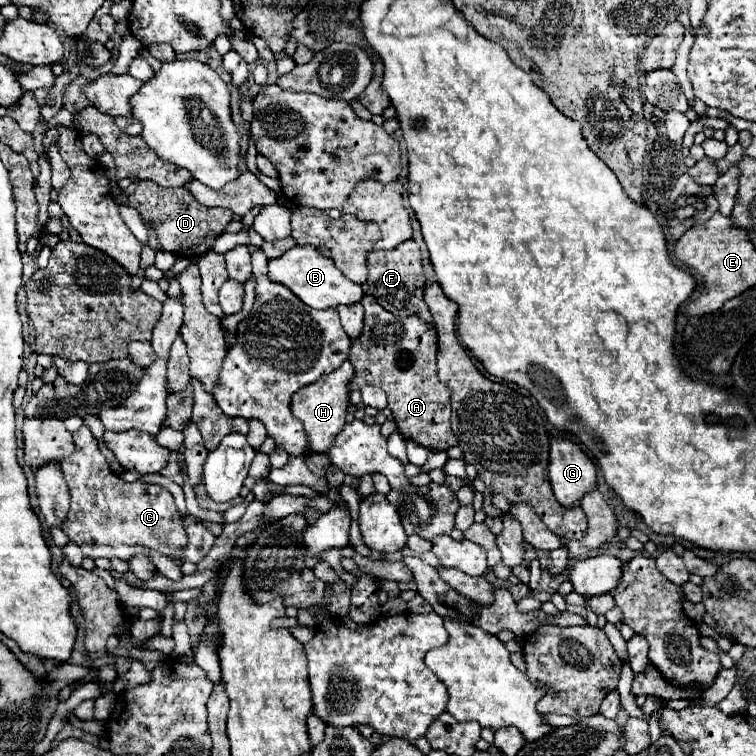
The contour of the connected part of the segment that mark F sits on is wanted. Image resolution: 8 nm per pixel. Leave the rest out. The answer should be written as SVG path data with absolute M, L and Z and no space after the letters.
M406 240L398 244L392 250L384 252L370 252L366 256L368 260L368 286L370 294L380 302L382 308L396 316L410 316L410 314L420 314L426 322L432 324L432 316L428 312L428 306L424 302L424 272L422 272L422 256L420 248L414 240Z

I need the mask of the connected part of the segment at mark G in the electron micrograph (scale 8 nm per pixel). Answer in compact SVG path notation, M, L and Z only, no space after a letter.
M550 438L548 476L550 476L550 484L552 484L556 500L560 500L560 504L566 508L576 506L588 490L596 488L596 466L594 466L594 462L570 438Z

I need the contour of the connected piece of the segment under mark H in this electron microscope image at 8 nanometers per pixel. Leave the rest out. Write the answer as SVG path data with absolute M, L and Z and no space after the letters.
M346 360L336 372L322 376L318 382L308 384L300 388L290 402L292 414L304 424L304 432L308 436L308 448L310 452L326 452L330 444L334 444L336 434L342 432L344 428L344 418L346 418L346 408L348 408L348 390L346 384L354 376L352 364Z

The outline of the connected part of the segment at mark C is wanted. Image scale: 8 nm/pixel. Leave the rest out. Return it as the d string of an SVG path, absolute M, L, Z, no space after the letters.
M82 426L78 432L74 432L74 444L74 456L68 456L60 462L64 480L72 496L68 520L62 524L62 530L72 542L82 548L84 556L116 556L120 560L130 560L136 554L146 554L146 550L160 548L164 544L172 548L186 546L186 532L180 512L174 504L172 494L166 488L144 484L140 480L128 484L118 478L110 470L88 426Z

